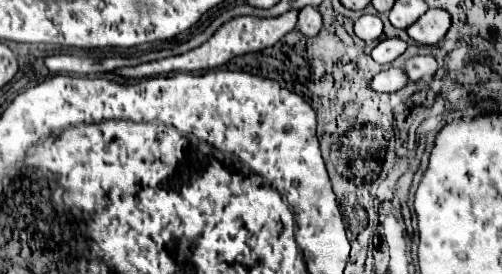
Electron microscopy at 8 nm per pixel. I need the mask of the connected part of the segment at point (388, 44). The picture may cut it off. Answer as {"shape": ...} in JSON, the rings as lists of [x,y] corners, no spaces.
{"shape":[[[386,38],[382,40],[374,50],[372,50],[372,58],[378,64],[390,64],[394,62],[400,54],[404,54],[406,50],[406,42],[400,38]]]}

